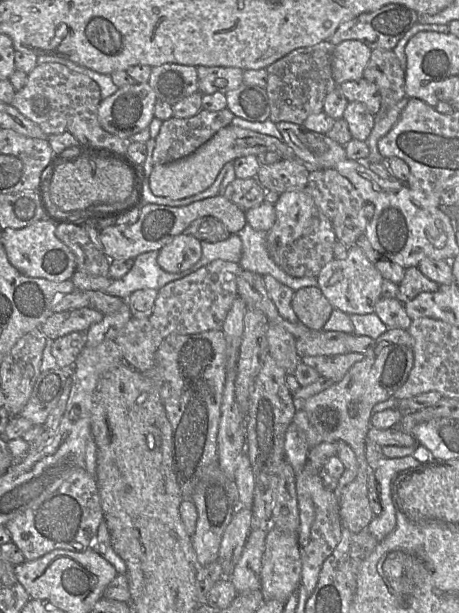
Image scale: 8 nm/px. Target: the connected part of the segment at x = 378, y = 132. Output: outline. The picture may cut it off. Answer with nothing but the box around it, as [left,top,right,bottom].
[362,96,410,164]

